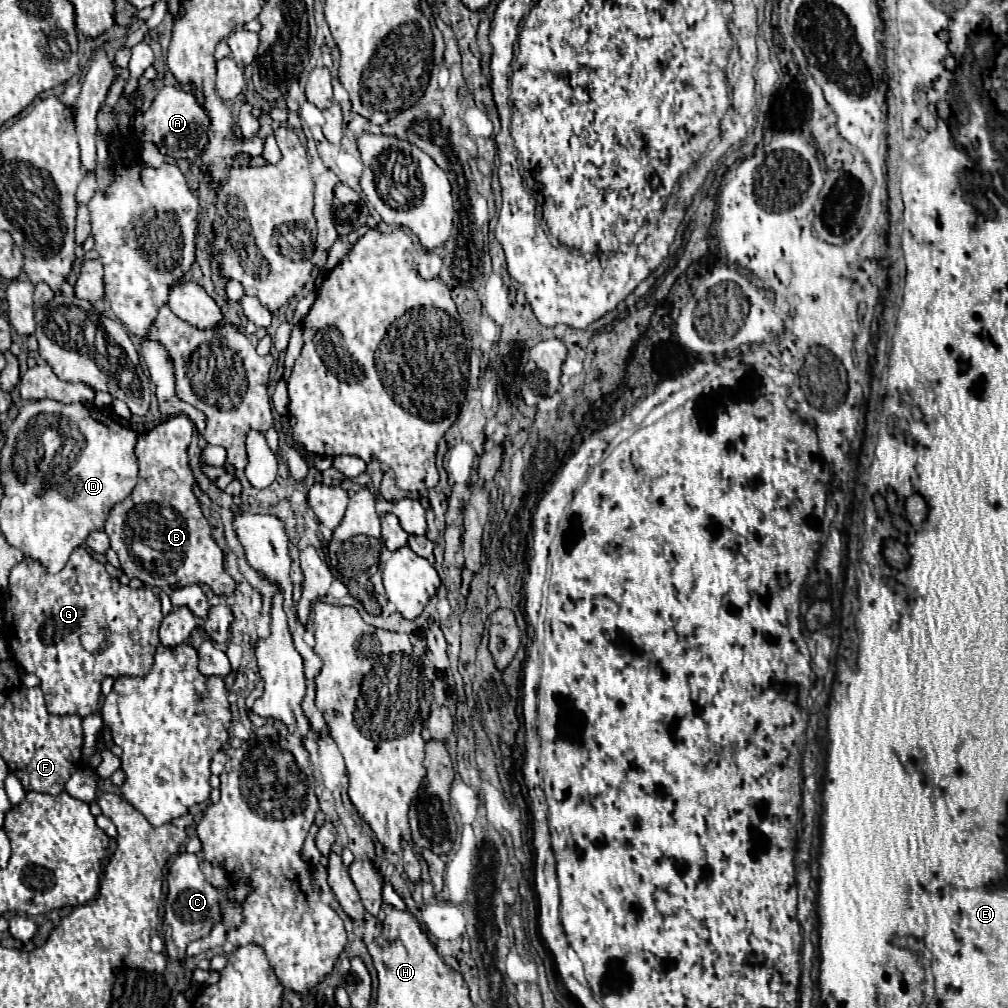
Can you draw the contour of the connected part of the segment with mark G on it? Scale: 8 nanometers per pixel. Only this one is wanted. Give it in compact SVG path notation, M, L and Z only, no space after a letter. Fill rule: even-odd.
M76 547L60 573L48 573L48 569L36 561L26 557L22 563L12 567L10 571L10 587L4 597L3 632L14 661L26 671L34 673L42 683L46 709L54 715L78 715L88 717L96 713L100 683L104 677L142 677L148 673L154 651L158 647L158 627L162 623L160 599L148 589L132 589L122 585L118 579L110 577L102 563L92 559L84 547ZM102 631L110 631L108 647L104 651L88 651L80 643L80 635L102 635Z

